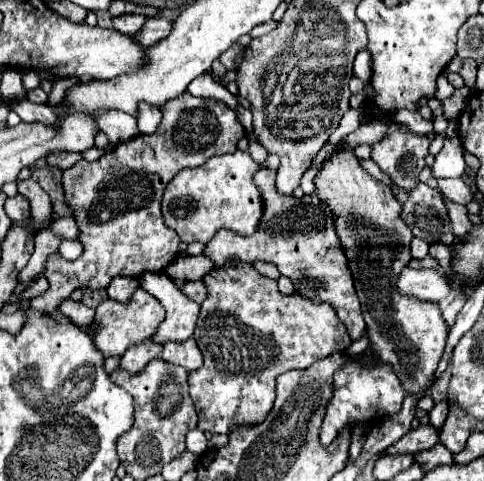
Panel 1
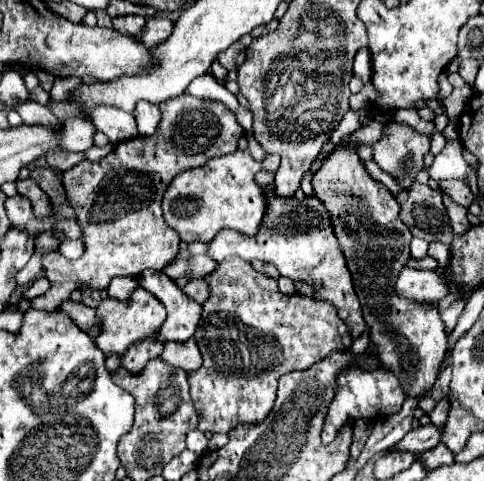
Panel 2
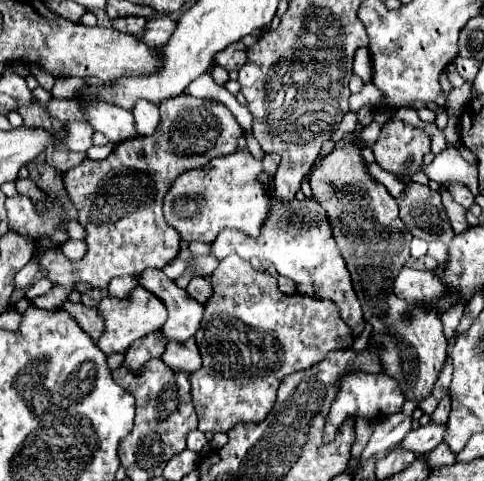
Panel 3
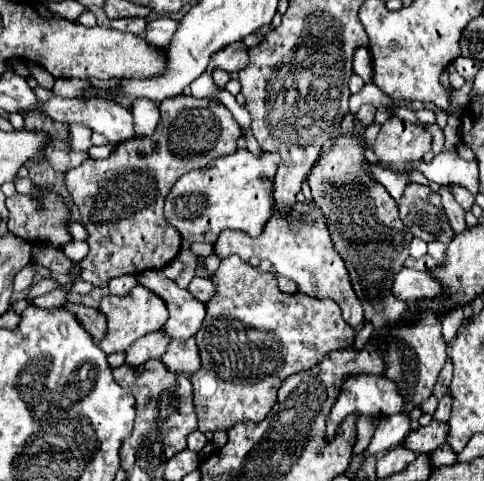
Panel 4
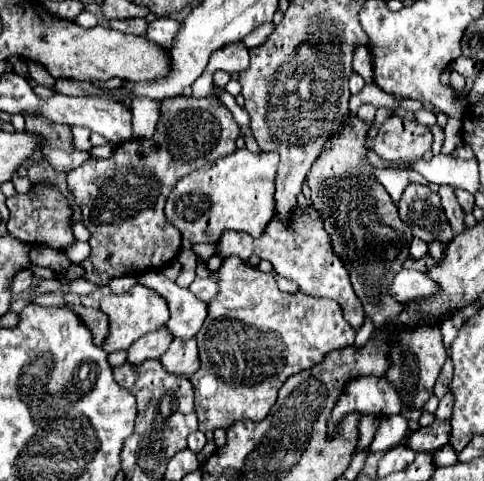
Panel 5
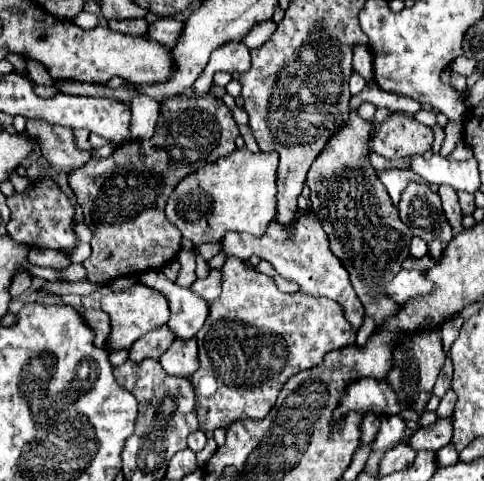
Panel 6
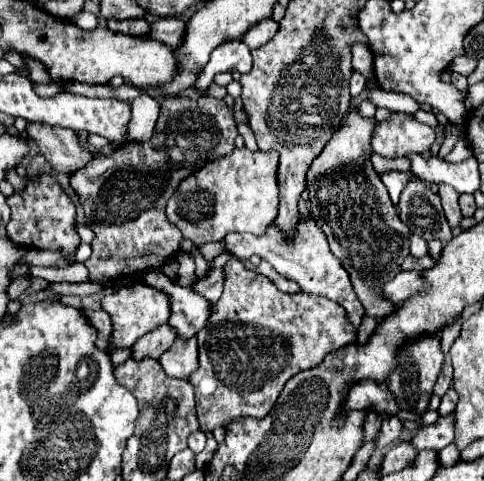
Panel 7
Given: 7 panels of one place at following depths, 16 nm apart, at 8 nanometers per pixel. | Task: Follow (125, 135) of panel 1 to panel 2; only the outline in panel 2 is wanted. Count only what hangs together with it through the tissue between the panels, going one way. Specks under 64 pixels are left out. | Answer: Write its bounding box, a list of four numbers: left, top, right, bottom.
[92,108,138,144]

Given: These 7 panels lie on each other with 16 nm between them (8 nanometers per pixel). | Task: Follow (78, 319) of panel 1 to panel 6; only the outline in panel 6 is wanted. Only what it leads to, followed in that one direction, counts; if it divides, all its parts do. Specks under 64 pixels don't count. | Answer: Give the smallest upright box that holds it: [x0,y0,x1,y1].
[76,306,110,348]

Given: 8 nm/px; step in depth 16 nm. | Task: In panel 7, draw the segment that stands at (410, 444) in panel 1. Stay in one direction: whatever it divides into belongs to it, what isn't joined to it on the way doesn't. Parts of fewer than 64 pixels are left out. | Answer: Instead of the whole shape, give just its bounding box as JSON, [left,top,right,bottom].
[410,416,452,450]

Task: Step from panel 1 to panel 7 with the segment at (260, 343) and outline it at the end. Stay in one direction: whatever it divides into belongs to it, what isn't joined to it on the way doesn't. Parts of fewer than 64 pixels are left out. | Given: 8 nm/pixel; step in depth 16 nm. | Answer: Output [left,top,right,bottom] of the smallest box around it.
[190,256,356,430]

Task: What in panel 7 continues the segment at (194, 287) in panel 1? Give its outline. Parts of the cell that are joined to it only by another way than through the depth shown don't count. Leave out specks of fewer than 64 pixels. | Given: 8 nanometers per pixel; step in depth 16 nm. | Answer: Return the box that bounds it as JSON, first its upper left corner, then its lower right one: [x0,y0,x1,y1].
[192,266,224,302]

